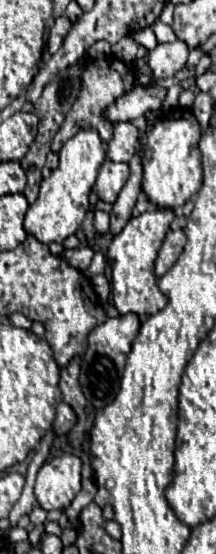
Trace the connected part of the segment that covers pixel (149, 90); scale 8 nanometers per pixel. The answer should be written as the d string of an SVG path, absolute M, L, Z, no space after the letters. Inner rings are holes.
M158 84L150 86L134 86L128 94L118 98L106 114L110 114L110 122L128 122L144 116L146 112L160 112L166 98L166 88Z

